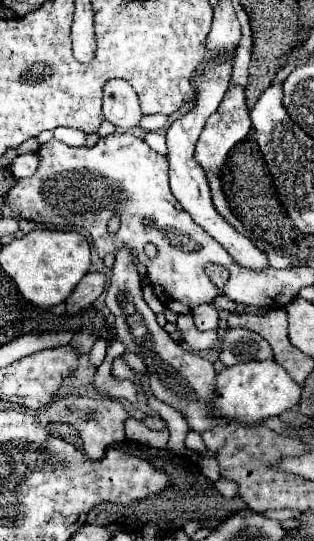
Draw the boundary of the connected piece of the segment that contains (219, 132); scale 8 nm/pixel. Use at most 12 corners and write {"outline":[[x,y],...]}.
{"outline":[[229,86],[195,148],[221,178],[229,150],[251,130],[241,86]]}

